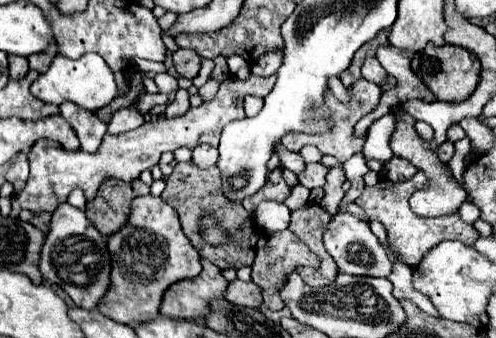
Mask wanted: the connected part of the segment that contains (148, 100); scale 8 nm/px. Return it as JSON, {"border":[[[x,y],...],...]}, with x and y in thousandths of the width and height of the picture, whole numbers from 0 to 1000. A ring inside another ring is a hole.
{"border":[[[294,272],[270,314],[290,343],[313,311],[337,308],[339,299],[339,290],[331,290],[327,278],[302,278]]]}

